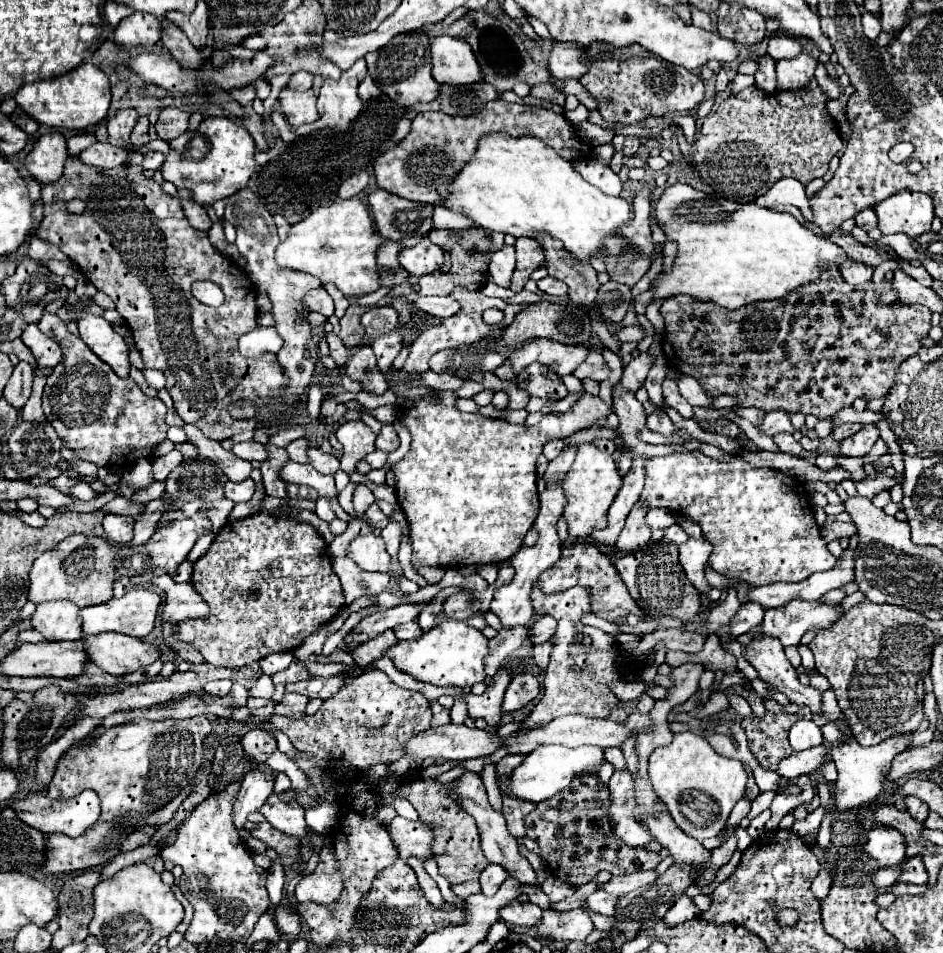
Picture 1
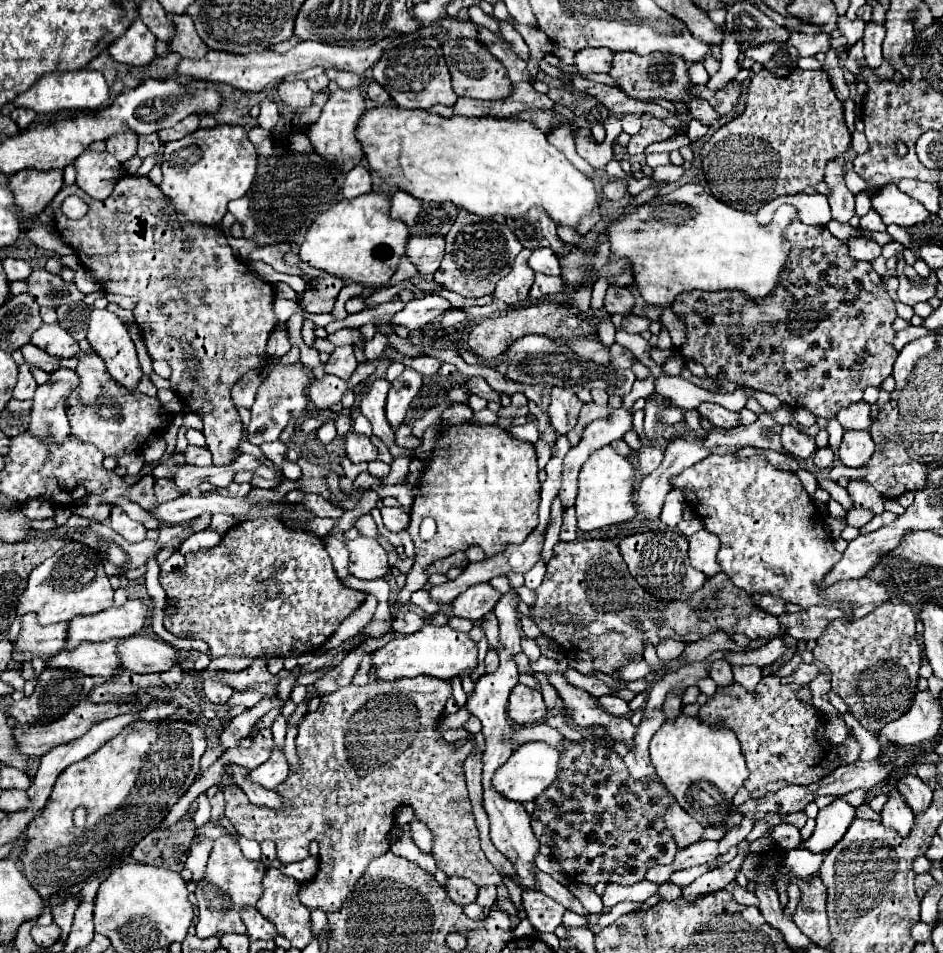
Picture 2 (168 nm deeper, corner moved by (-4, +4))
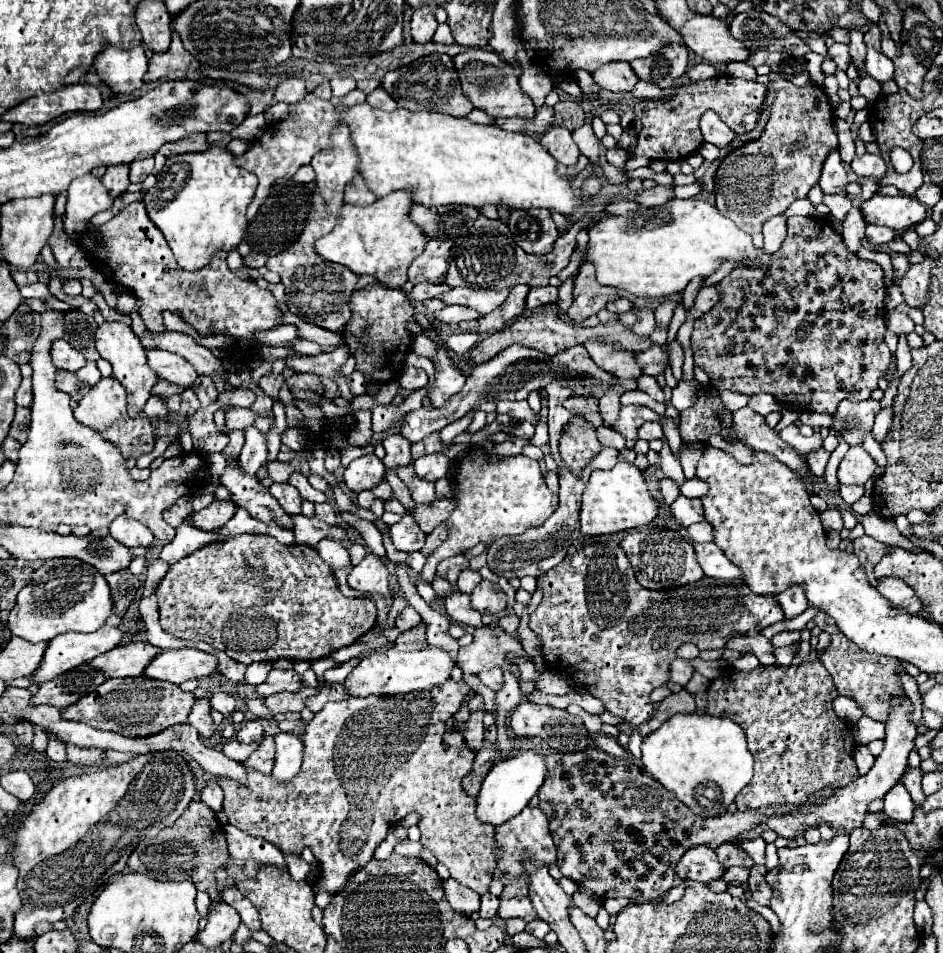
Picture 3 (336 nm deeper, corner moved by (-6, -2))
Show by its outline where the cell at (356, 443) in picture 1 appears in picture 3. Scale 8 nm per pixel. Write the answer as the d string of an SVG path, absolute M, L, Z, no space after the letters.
M373 453L349 463L343 473L343 481L351 491L363 491L375 487L385 475L385 465Z

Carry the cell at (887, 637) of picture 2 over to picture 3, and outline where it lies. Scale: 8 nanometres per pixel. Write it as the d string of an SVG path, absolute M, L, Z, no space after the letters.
M841 631L831 633L831 643L821 653L819 661L831 673L839 695L845 695L845 697L855 699L855 703L863 709L863 713L867 717L875 719L875 721L887 723L887 719L891 715L891 701L893 701L893 697L905 695L903 693L903 687L901 687L901 673L905 673L903 663L897 661L897 659L893 659L893 657L869 655L869 653L861 651Z

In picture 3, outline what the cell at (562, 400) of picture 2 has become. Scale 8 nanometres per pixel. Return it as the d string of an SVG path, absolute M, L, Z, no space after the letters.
M575 413L565 425L559 441L559 453L565 465L575 475L581 475L581 469L599 453L599 449L601 443L597 441L595 427L583 415Z

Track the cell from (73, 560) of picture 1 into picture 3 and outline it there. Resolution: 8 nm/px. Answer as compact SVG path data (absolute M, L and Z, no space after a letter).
M49 559L37 569L29 585L17 595L17 605L9 613L9 629L27 641L51 641L65 631L91 633L99 629L113 613L111 589L105 577L93 565L81 559Z

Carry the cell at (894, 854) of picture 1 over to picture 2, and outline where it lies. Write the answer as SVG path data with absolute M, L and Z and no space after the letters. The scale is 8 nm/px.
M895 789L889 791L889 799L881 811L881 819L887 827L897 829L897 833L901 837L907 837L911 827L913 827L913 811L909 811L909 805L905 803L905 799L901 799L901 793Z

